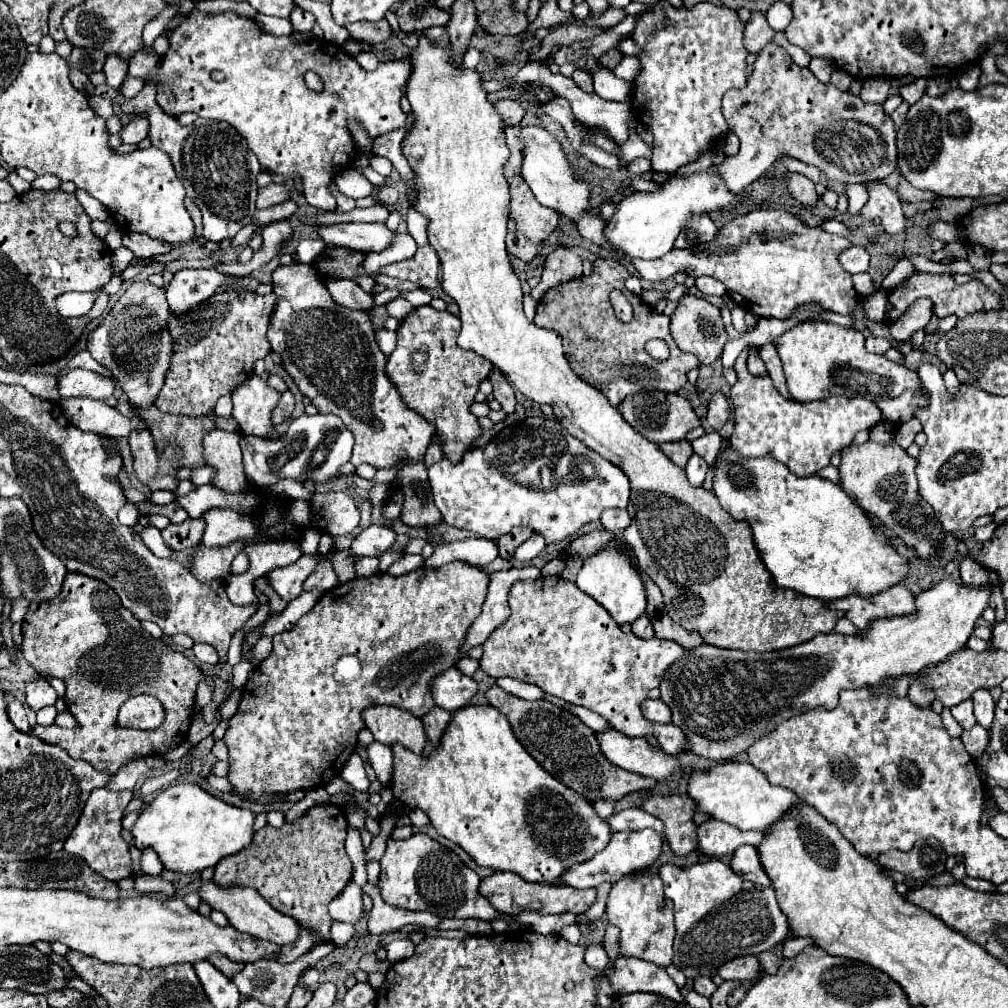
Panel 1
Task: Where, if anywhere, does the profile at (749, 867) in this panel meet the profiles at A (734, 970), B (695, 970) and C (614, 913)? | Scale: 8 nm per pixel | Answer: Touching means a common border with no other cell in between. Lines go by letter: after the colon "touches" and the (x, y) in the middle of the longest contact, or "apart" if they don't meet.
A: apart
B: touches (748, 880)
C: apart

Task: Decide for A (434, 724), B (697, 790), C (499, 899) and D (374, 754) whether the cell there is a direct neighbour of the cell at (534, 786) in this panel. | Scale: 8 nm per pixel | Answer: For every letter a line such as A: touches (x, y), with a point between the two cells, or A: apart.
A: touches (443, 732)
B: apart
C: touches (527, 880)
D: touches (392, 766)

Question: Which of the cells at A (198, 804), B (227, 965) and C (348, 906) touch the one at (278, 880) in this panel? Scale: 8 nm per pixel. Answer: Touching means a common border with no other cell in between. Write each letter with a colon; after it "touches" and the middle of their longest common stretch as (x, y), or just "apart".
A: touches (237, 852)
B: apart
C: touches (340, 892)

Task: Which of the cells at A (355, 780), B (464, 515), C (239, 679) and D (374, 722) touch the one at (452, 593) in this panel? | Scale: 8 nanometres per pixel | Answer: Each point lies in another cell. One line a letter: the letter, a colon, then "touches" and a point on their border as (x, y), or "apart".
A: touches (345, 762)
B: apart
C: touches (247, 678)
D: touches (386, 704)

